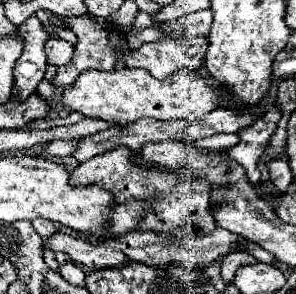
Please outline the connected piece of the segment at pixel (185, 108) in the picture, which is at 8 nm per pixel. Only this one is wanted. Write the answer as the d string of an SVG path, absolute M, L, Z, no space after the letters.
M124 66L114 72L104 72L104 70L82 72L78 80L64 90L62 102L70 110L82 112L84 116L102 118L126 126L140 118L156 118L156 120L202 118L204 114L208 114L218 106L220 96L212 86L206 84L206 80L198 72L188 68L178 70L166 80L158 80L146 70Z

